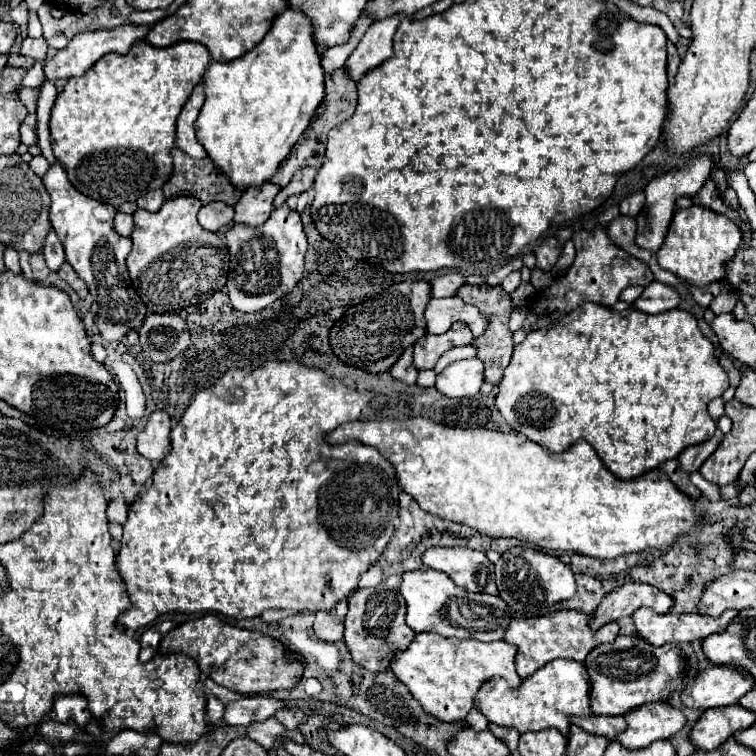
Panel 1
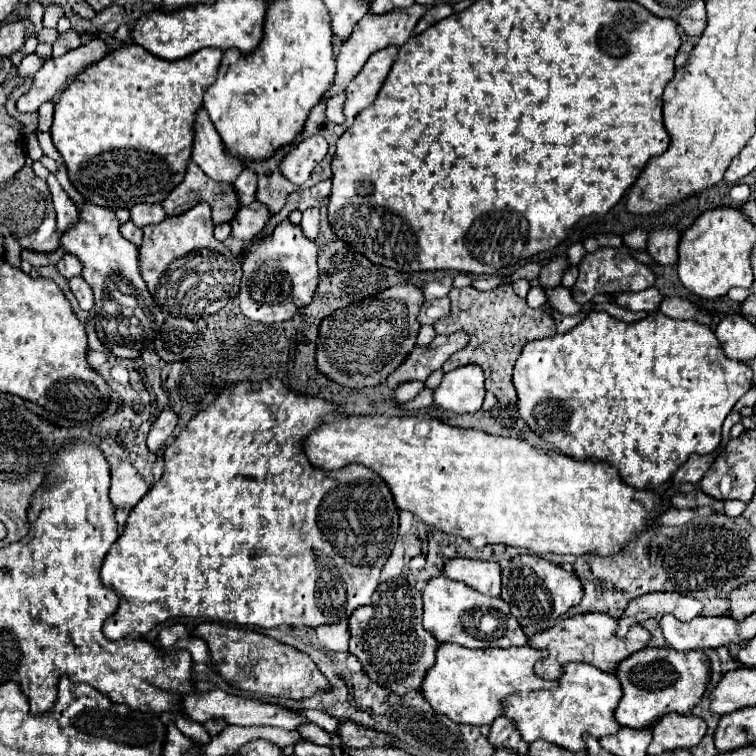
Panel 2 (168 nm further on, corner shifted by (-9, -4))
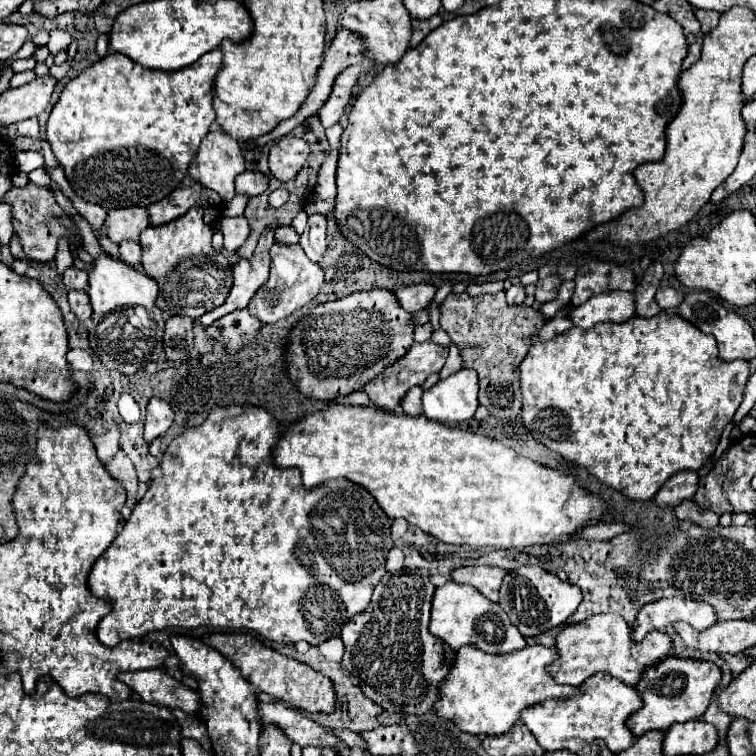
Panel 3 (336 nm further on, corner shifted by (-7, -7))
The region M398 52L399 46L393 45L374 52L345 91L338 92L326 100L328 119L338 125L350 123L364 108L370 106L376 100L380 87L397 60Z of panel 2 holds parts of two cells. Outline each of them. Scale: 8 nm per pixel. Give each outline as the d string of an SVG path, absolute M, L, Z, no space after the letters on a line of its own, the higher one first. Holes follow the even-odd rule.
M393 45L374 52L360 72L356 73L354 79L350 81L350 85L345 88L344 114L348 123L376 100L380 87L386 81L390 69L397 60L398 52L399 46Z
M346 91L338 92L330 99L327 99L326 115L331 122L338 125L348 123L344 114L344 104L346 103Z

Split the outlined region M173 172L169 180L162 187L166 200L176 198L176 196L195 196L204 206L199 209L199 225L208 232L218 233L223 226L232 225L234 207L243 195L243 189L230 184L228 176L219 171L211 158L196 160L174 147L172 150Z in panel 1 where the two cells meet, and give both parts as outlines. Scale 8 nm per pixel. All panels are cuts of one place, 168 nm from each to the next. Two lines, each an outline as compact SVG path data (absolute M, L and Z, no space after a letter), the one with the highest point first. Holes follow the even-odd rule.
M174 147L172 150L173 157L173 172L169 180L162 187L163 194L166 200L176 198L176 196L195 196L202 204L209 204L209 202L219 201L229 206L235 207L239 197L243 195L243 189L230 184L228 176L219 171L211 158L196 160L191 159L191 156L185 154Z
M213 201L199 209L199 225L208 232L218 233L223 226L232 225L234 207L223 202Z

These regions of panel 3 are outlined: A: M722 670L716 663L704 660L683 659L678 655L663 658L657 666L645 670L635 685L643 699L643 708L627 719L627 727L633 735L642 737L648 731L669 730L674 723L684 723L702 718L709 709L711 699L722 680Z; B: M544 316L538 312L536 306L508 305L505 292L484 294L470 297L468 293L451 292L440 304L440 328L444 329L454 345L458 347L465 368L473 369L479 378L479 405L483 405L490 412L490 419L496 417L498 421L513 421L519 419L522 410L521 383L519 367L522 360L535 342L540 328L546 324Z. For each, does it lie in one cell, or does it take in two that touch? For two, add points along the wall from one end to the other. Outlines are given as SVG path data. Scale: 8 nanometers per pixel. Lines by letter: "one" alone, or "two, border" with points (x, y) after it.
A: one
B: one

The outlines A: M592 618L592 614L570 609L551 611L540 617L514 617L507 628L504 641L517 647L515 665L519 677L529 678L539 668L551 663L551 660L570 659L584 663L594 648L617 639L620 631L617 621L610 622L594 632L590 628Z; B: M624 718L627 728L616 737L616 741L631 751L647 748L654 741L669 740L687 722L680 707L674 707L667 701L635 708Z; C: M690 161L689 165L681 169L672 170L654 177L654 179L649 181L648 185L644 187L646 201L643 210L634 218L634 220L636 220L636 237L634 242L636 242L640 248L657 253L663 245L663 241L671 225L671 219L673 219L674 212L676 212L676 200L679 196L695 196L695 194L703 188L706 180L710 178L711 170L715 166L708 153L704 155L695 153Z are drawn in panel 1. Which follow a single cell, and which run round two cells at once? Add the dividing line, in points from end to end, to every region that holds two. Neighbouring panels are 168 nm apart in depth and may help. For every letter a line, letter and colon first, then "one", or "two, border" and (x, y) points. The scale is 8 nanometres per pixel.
A: one
B: one
C: one

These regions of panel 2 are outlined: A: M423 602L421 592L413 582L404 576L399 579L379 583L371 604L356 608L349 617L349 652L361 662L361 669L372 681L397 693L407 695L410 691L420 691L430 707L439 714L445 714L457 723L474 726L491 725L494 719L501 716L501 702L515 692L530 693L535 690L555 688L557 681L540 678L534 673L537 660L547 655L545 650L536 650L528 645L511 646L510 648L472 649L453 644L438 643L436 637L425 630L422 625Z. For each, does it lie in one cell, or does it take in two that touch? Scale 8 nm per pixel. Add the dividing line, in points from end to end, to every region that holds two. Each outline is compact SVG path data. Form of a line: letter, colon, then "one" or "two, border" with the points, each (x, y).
A: two, border (439, 643), (435, 649), (434, 663), (425, 672), (419, 684), (419, 690)

